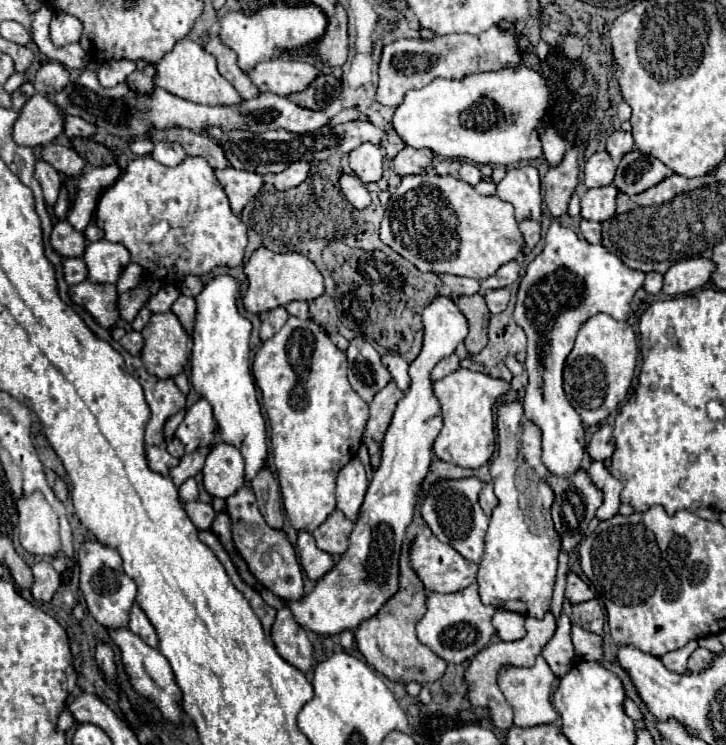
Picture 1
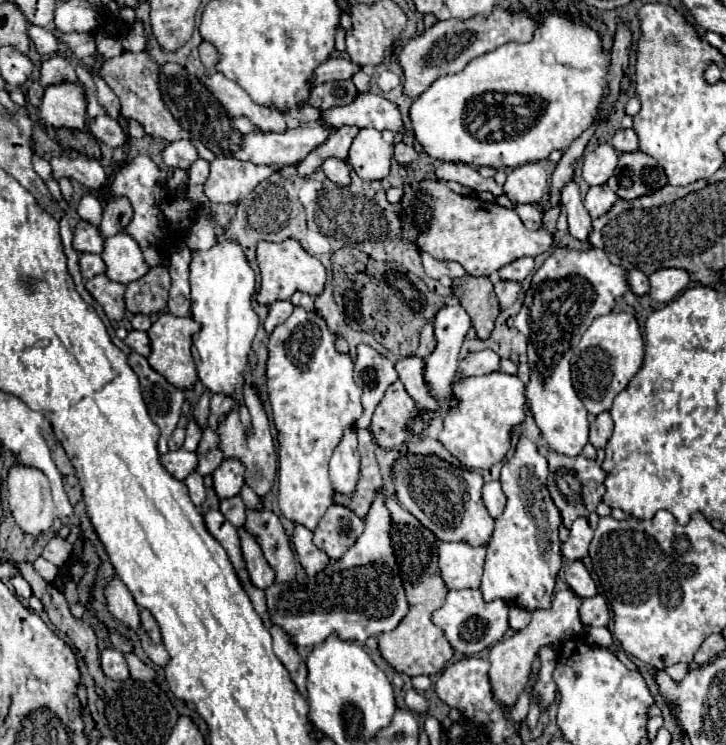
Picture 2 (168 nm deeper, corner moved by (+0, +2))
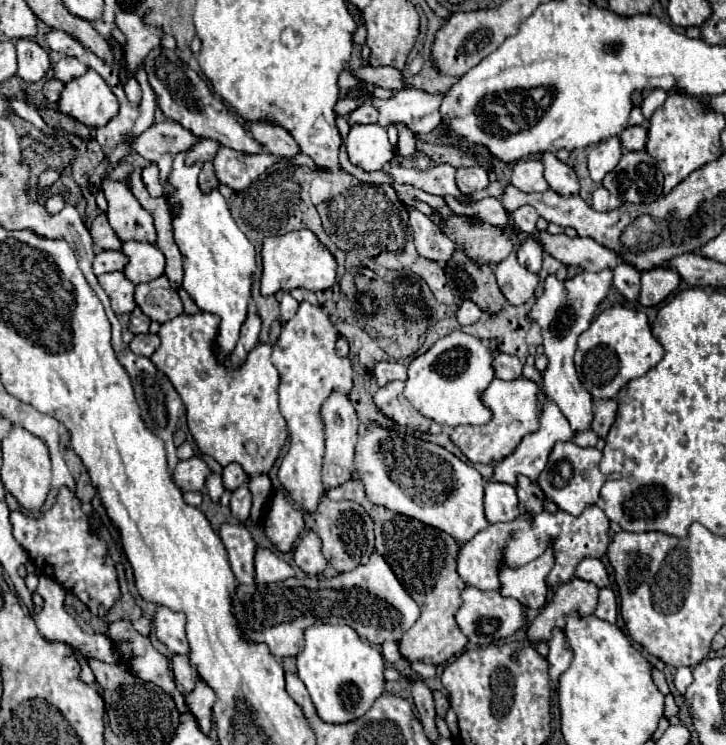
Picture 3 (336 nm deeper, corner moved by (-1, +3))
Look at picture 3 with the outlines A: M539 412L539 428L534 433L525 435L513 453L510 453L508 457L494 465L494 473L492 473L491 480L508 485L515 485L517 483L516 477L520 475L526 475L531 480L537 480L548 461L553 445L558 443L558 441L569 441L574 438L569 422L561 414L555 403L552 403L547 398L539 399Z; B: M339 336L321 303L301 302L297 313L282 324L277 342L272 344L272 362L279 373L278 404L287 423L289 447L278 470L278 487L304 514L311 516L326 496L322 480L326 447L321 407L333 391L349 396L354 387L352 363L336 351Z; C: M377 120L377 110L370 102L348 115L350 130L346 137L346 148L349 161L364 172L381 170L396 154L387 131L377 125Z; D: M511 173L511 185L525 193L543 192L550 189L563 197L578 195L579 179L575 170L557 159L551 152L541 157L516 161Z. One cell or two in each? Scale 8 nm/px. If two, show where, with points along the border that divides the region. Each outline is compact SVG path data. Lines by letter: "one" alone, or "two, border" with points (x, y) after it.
A: one
B: one
C: two, border (376, 124), (357, 123), (349, 127)
D: two, border (541, 157), (543, 177), (550, 187)

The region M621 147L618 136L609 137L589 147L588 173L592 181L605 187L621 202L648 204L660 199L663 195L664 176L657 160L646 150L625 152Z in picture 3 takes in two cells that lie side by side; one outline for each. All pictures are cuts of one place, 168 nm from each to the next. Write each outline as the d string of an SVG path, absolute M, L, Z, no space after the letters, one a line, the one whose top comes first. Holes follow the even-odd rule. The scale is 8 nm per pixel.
M618 136L609 137L600 143L589 147L588 173L595 183L602 184L607 173L618 165L622 153L622 145Z
M646 150L628 151L622 153L618 165L613 171L607 173L601 184L611 195L617 197L621 202L653 203L663 195L664 176L657 160L649 155Z

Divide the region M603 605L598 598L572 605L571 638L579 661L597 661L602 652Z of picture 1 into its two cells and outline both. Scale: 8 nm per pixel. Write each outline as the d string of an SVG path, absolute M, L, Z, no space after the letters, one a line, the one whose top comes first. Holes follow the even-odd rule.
M598 598L580 604L573 604L569 618L571 618L573 625L578 625L587 632L600 635L603 632L602 628L605 623L603 608Z
M571 625L571 638L575 648L575 657L579 661L597 661L601 658L602 637L593 632L587 632L578 625Z

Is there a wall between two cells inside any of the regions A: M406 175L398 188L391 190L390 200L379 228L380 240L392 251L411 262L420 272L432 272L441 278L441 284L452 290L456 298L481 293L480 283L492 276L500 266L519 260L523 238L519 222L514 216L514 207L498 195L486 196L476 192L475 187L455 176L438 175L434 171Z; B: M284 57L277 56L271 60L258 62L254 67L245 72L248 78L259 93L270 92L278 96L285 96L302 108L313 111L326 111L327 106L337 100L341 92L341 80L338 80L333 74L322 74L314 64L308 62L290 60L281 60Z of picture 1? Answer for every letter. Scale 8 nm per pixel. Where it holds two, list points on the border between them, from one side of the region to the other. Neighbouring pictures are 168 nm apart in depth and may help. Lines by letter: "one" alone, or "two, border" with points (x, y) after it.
A: two, border (439, 275), (450, 273), (473, 277), (478, 282)
B: two, border (319, 72), (304, 89), (294, 91), (287, 97)

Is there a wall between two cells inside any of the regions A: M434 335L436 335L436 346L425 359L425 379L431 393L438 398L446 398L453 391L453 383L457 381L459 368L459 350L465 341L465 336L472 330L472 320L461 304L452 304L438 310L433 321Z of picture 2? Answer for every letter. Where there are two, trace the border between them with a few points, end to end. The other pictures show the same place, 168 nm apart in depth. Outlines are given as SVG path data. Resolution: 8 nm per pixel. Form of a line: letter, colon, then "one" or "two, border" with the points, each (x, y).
A: one

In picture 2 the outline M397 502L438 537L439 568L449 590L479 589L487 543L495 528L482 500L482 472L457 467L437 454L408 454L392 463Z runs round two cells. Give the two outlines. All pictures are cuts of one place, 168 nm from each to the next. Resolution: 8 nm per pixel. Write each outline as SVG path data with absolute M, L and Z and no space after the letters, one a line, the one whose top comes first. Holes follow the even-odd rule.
M408 454L392 463L397 502L438 537L441 542L468 542L474 546L488 543L495 528L482 500L482 472L457 467L437 454Z
M439 541L439 568L442 579L446 582L449 590L479 589L486 554L487 543L474 546L473 544L468 544L468 542Z

